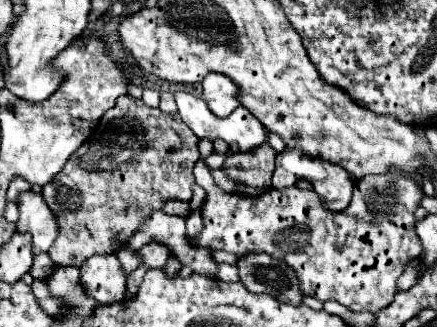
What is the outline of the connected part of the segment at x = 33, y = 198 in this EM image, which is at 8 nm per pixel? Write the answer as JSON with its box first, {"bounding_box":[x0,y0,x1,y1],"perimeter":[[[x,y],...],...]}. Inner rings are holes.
{"bounding_box":[17,192,59,254],"perimeter":[[[25,192],[19,196],[19,220],[17,220],[17,232],[29,232],[33,236],[33,250],[35,254],[47,252],[51,248],[51,244],[55,242],[55,238],[59,236],[59,222],[55,220],[55,214],[51,212],[51,208],[47,206],[47,202],[43,200],[43,196],[39,192]]]}

